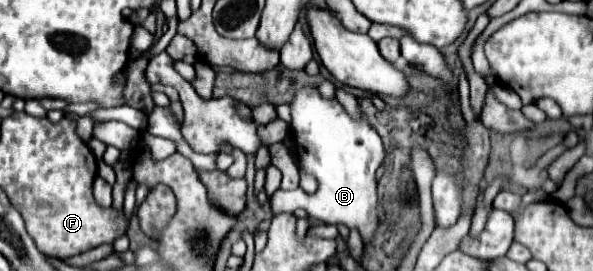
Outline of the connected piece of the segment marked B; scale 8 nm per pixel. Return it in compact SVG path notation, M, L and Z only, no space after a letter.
M302 87L300 91L294 93L290 105L290 115L292 115L292 133L296 137L298 145L298 165L304 173L310 173L316 177L318 191L314 195L308 193L292 193L292 191L276 191L272 195L272 213L280 211L296 211L296 209L306 209L308 217L314 217L322 223L338 225L344 223L346 227L356 227L368 243L376 231L378 225L378 213L376 213L376 169L382 165L384 159L384 147L380 141L380 135L376 129L366 121L366 119L354 119L348 115L348 111L336 101L336 99L324 99L316 87Z

